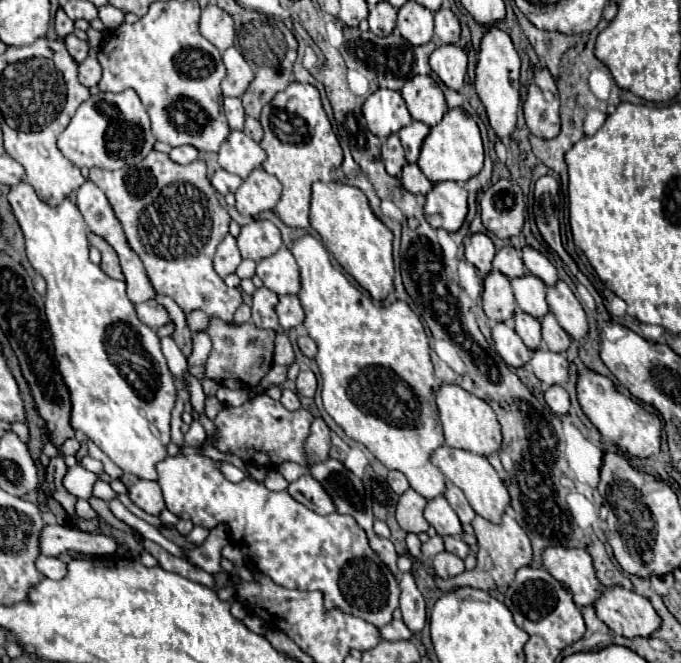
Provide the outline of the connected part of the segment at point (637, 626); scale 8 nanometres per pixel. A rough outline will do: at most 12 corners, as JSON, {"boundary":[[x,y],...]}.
{"boundary":[[603,587],[597,617],[617,635],[661,627],[653,605],[623,587]]}

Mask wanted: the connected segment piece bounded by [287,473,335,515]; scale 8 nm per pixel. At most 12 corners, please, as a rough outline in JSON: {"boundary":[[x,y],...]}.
{"boundary":[[309,473],[289,483],[291,497],[319,515],[335,511]]}

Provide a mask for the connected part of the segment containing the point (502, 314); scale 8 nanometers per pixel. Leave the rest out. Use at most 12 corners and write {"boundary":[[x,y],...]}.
{"boundary":[[493,269],[485,277],[483,309],[493,321],[517,311],[509,279]]}

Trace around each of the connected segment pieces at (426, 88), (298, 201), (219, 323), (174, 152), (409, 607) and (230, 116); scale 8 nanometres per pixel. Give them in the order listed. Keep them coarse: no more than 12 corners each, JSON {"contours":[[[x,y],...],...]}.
{"contours":[[[415,75],[401,95],[415,121],[441,121],[447,103],[431,75]],[[313,85],[263,107],[275,213],[307,229],[311,185],[337,181],[343,149]],[[209,317],[205,375],[253,389],[273,365],[275,331]],[[181,145],[171,149],[175,163],[191,163],[199,157],[195,147]],[[411,571],[401,575],[399,609],[413,633],[423,629],[423,595]],[[225,97],[223,109],[233,131],[243,131],[241,99]]]}

